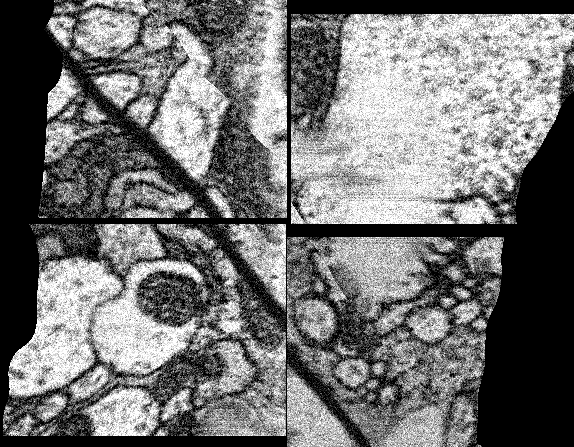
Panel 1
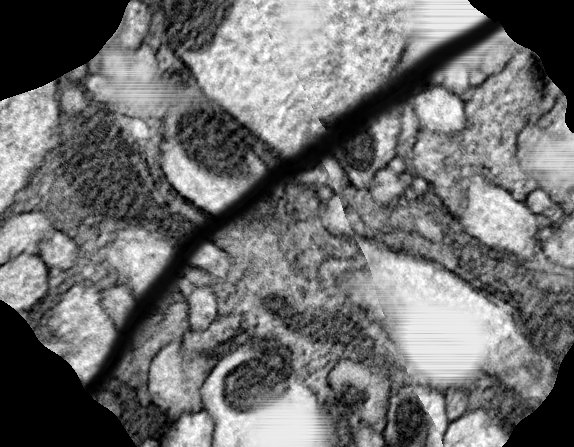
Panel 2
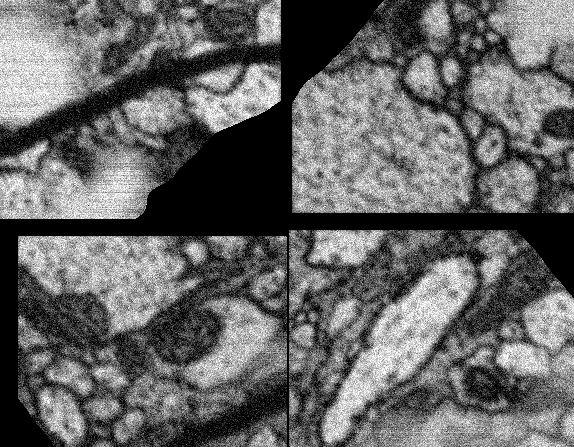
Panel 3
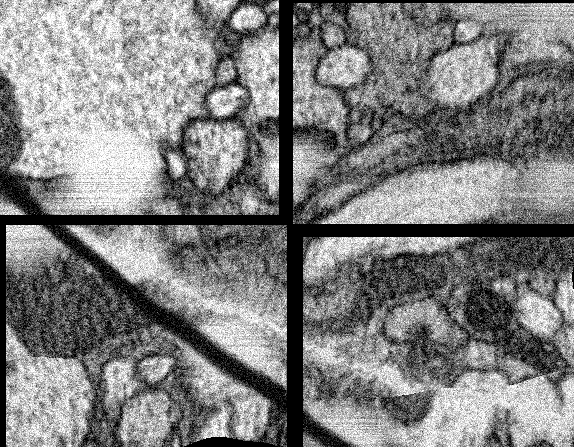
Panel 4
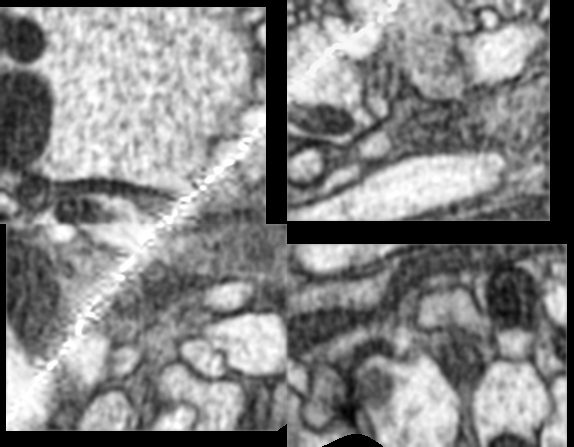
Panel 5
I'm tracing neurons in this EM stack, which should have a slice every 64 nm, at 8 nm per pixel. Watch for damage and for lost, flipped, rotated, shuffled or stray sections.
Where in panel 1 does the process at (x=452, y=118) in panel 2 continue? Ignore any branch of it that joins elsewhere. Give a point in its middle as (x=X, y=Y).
(x=428, y=325)

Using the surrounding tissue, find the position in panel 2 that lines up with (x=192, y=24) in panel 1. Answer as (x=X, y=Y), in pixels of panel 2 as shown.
(x=112, y=215)

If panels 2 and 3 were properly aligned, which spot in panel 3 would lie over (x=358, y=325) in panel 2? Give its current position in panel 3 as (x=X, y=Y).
(x=383, y=416)

